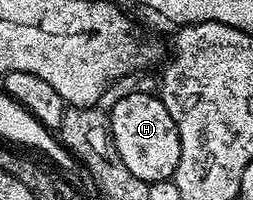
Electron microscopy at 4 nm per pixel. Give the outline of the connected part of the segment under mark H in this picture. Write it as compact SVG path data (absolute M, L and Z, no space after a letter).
M128 93L118 98L110 108L110 124L114 147L118 147L122 163L126 163L126 168L138 175L138 179L151 183L175 178L180 154L178 127L174 127L174 119L170 119L170 111L166 111L159 96Z

